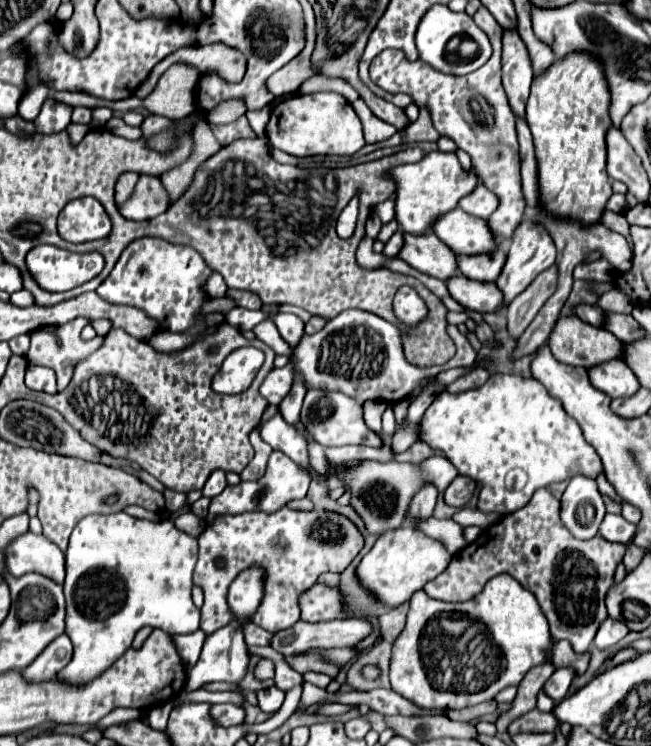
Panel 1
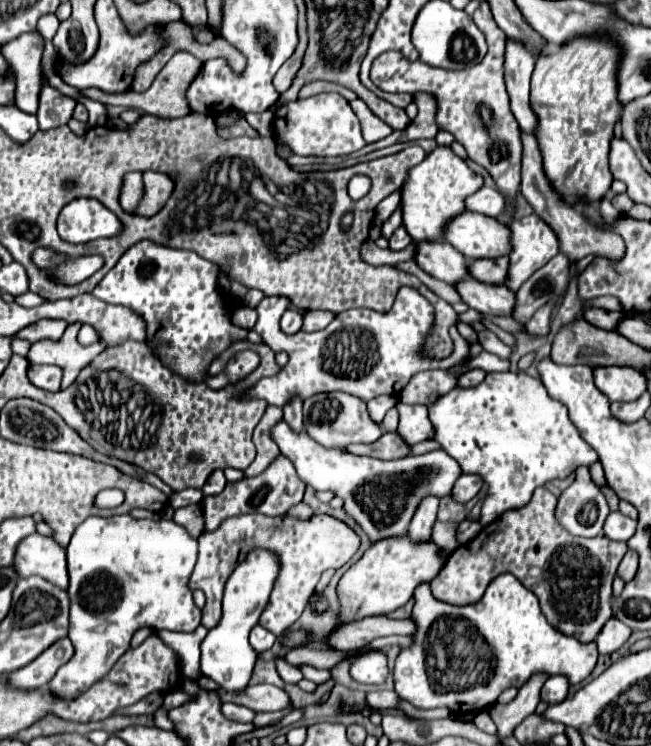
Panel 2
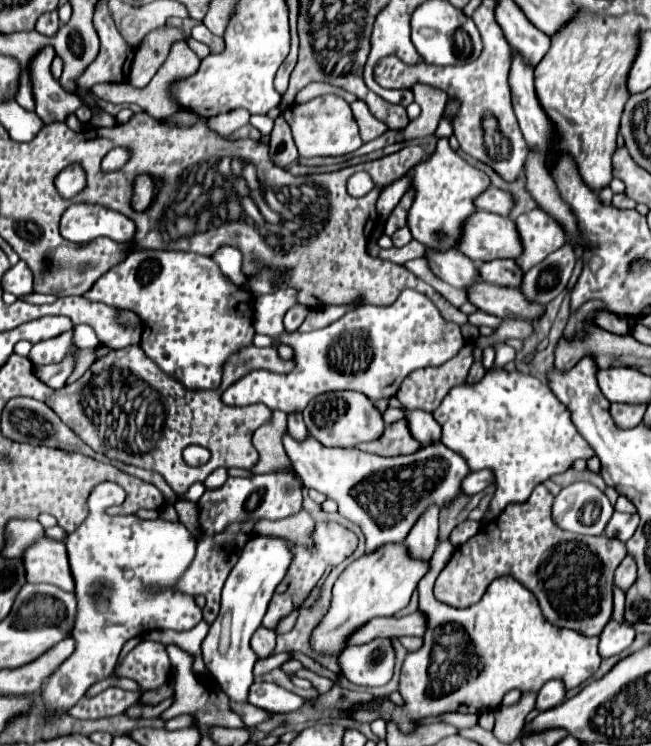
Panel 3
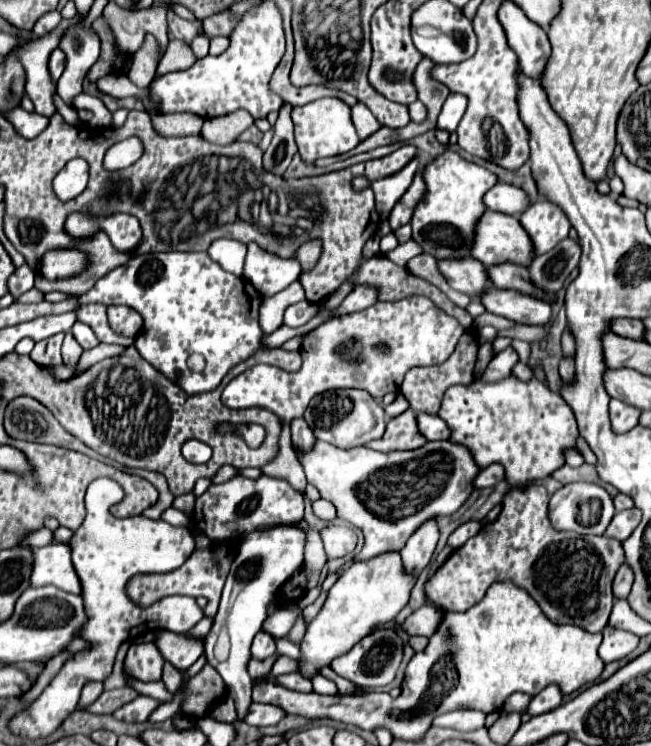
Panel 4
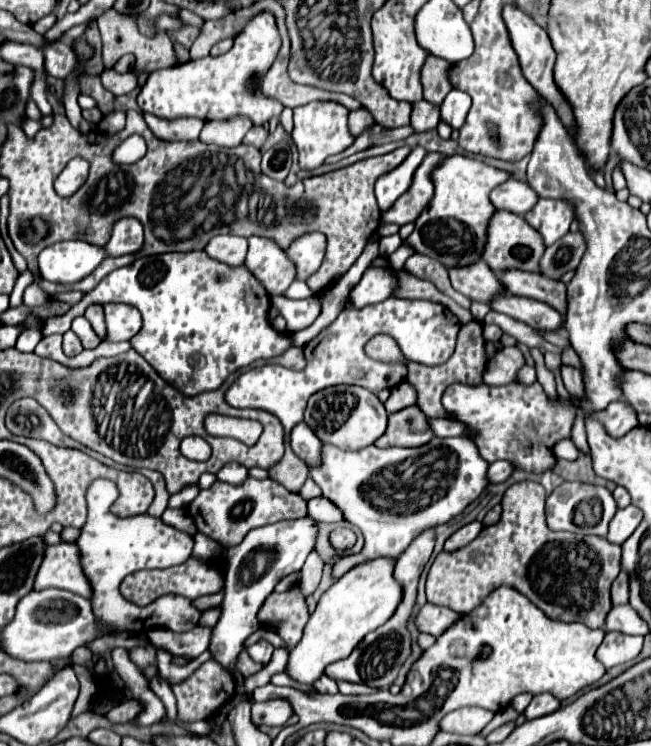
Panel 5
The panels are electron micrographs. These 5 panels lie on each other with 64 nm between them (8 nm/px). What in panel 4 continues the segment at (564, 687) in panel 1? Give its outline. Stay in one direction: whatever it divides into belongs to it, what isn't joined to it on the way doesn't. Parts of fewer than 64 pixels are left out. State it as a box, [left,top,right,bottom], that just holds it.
[528,686,562,716]

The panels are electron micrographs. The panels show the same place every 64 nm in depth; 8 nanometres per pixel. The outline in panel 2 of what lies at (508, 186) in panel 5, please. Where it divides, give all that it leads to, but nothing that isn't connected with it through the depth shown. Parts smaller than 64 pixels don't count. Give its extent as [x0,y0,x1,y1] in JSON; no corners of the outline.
[466,186,506,216]

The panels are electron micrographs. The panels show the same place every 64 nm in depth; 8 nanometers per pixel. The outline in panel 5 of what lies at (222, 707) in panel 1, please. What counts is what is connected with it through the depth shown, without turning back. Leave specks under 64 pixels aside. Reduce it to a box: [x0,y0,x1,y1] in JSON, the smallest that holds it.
[252,698,294,726]

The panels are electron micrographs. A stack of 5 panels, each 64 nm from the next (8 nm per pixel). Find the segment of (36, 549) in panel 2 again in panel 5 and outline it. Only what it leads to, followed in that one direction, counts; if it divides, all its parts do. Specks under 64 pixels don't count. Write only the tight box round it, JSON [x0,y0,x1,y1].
[34,542,92,598]

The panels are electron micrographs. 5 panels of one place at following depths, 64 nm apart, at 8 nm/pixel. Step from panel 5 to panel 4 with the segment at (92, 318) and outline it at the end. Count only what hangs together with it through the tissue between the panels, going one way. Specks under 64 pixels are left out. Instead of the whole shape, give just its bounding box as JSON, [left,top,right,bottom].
[78,304,134,346]

